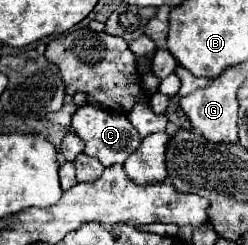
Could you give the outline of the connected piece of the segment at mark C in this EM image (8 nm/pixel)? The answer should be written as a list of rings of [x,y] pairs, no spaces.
[[[83,104],[75,114],[73,114],[73,132],[85,142],[85,154],[97,158],[103,166],[113,166],[113,164],[123,164],[133,150],[139,148],[141,136],[133,128],[133,124],[127,120],[125,114],[113,112],[113,110],[101,110],[91,104]]]

